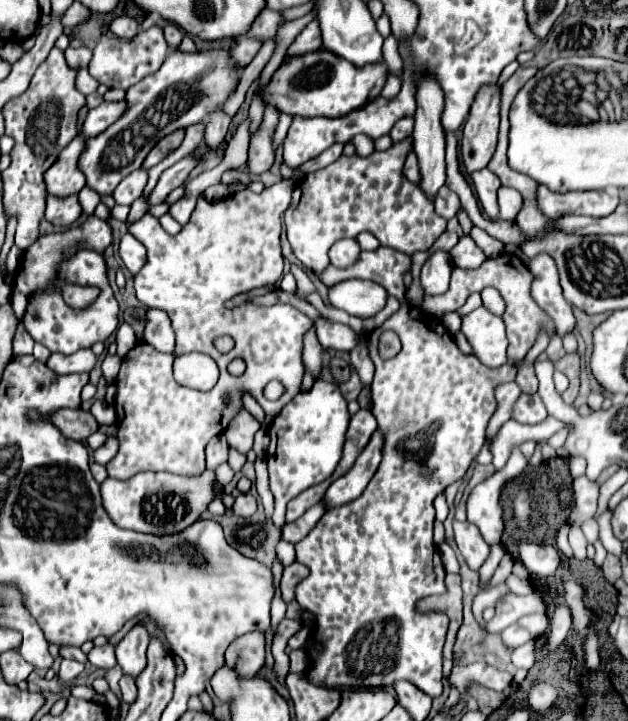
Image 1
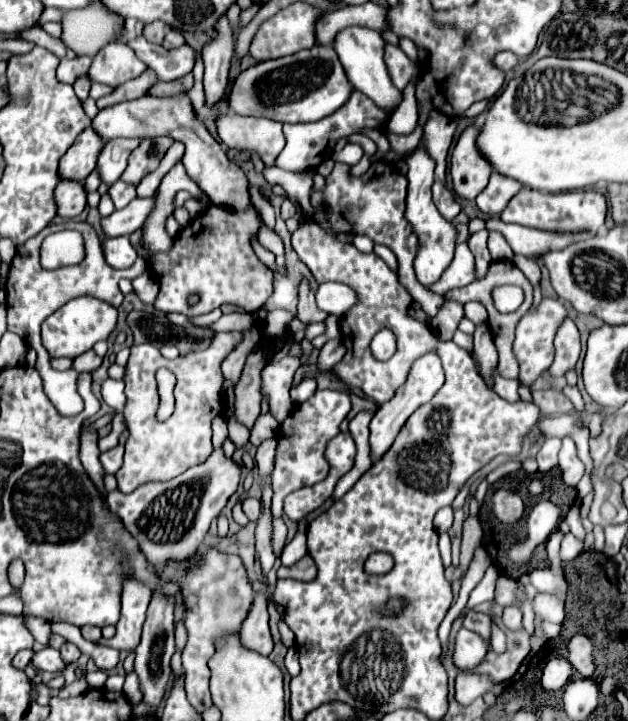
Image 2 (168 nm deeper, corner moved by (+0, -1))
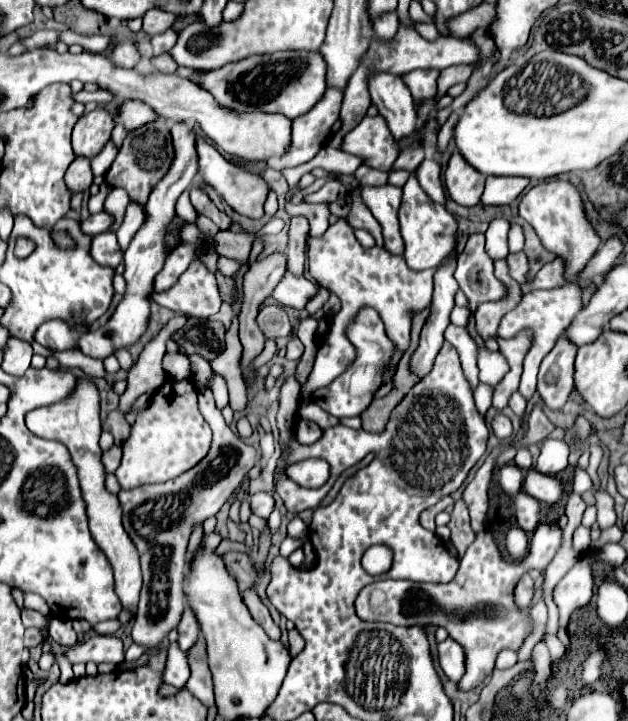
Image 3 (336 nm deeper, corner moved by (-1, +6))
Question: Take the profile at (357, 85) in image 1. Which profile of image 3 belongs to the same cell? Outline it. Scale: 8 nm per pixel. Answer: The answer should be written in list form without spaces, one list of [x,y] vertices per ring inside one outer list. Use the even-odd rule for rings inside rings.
[[[309,50],[249,56],[209,72],[177,68],[177,74],[201,84],[225,108],[233,108],[237,112],[279,112],[291,120],[309,112],[327,92],[327,62],[321,52]]]

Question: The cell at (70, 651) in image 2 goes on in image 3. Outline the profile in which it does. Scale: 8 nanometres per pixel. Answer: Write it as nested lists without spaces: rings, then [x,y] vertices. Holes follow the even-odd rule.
[[[53,618],[51,628],[49,628],[49,636],[51,636],[51,640],[55,640],[61,646],[75,646],[77,644],[77,632],[73,630],[71,620]]]

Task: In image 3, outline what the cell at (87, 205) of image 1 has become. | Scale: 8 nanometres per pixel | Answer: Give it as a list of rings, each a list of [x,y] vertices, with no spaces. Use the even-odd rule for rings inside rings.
[[[109,142],[109,144],[91,160],[93,174],[95,174],[95,176],[103,176],[103,174],[109,170],[109,166],[113,164],[115,156],[117,156],[117,148],[113,146],[113,142]]]

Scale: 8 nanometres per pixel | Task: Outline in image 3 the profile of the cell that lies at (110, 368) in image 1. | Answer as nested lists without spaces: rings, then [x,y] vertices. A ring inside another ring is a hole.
[[[175,316],[175,318],[171,318],[167,322],[167,326],[163,328],[163,332],[145,346],[145,350],[139,354],[137,362],[133,362],[133,366],[127,370],[127,384],[129,386],[127,386],[127,392],[121,396],[121,402],[119,402],[119,412],[121,414],[127,414],[127,410],[131,408],[131,404],[141,394],[153,394],[155,388],[163,382],[165,374],[163,374],[161,360],[165,356],[165,342],[185,322],[187,322],[187,316]]]

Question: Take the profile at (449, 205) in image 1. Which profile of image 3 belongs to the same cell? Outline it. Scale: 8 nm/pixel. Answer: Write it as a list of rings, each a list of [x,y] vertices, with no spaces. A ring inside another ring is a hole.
[[[423,160],[423,164],[417,168],[417,180],[433,202],[445,206],[445,190],[441,184],[441,168],[435,160]]]

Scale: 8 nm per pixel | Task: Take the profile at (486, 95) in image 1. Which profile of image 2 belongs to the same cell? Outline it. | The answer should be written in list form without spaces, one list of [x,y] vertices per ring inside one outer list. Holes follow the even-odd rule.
[[[470,125],[458,139],[452,157],[450,157],[450,177],[452,189],[458,197],[474,201],[484,187],[488,185],[488,177],[492,173],[490,163],[484,163],[482,155],[476,149],[476,135],[480,125]]]

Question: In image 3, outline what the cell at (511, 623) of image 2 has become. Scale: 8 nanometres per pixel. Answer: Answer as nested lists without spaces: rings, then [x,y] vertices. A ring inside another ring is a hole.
[[[523,574],[519,584],[515,586],[515,604],[521,610],[527,610],[531,606],[531,600],[533,600],[533,580],[529,574]]]

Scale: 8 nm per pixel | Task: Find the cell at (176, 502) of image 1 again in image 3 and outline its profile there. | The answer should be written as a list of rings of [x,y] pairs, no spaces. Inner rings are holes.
[[[199,390],[199,408],[213,430],[209,454],[197,466],[173,480],[121,490],[117,494],[123,508],[123,526],[139,550],[143,570],[143,590],[131,636],[133,642],[145,646],[147,652],[157,652],[167,634],[181,620],[185,606],[185,550],[193,528],[215,516],[247,472],[259,462],[257,450],[243,444],[243,440],[225,424],[209,390]]]

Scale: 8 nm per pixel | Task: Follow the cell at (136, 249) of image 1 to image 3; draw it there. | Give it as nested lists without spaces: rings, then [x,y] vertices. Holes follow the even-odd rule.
[[[103,232],[103,234],[93,236],[91,256],[101,266],[111,266],[111,268],[119,266],[123,262],[123,250],[117,244],[115,232]]]

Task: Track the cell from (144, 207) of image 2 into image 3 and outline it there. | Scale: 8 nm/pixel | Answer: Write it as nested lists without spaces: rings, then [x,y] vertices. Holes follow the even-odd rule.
[[[99,212],[99,214],[89,216],[85,222],[81,222],[81,230],[89,236],[95,236],[95,234],[107,232],[113,226],[113,222],[115,222],[115,218],[109,212]]]

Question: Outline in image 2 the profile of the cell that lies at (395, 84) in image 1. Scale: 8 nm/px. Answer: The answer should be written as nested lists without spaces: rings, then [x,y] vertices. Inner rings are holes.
[[[386,43],[386,47],[384,47],[384,61],[386,61],[386,65],[388,65],[392,83],[394,83],[400,91],[402,91],[412,79],[416,79],[418,73],[420,73],[418,65],[400,49],[400,45]]]

